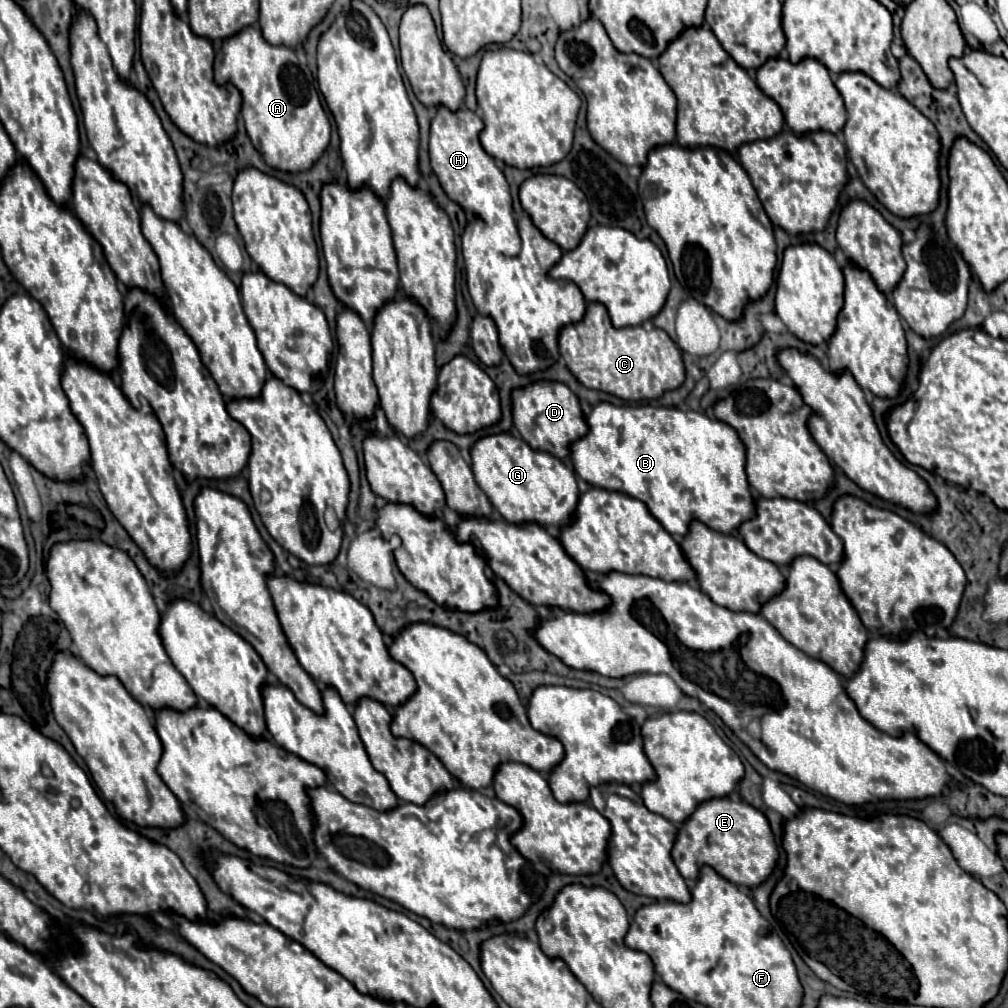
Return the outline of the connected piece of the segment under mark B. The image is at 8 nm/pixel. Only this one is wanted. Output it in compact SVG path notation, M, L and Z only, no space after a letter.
M611 403L595 405L587 417L587 425L589 433L571 447L573 469L593 487L619 491L643 501L671 535L685 537L693 519L729 535L755 515L755 499L745 475L745 445L731 425L713 421L697 411L681 411L675 407L651 409L651 405L625 405L617 409Z

